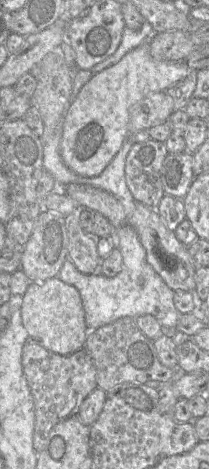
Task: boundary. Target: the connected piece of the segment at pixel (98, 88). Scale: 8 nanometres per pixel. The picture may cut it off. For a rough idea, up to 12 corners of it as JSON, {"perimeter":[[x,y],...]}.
{"perimeter":[[150,39],[95,73],[64,119],[66,166],[100,175],[130,109],[190,71],[154,60]]}

